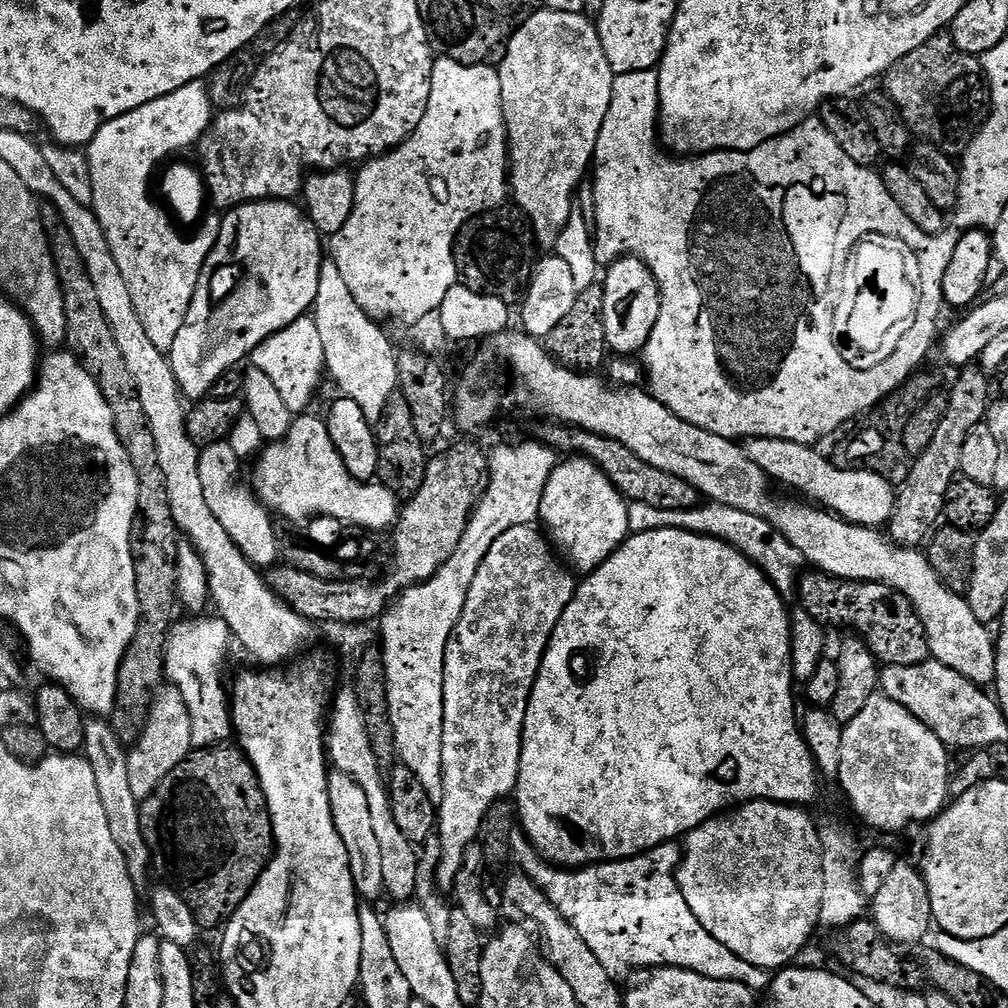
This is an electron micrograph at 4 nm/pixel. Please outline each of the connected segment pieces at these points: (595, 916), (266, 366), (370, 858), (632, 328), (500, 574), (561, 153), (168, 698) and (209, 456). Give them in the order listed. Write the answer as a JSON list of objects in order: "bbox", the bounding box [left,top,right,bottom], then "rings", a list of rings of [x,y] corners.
[{"bbox":[510,827,770,994],"rings":[[[516,827],[510,834],[511,863],[517,864],[519,871],[532,879],[534,883],[550,898],[550,902],[578,930],[582,942],[594,950],[594,958],[606,966],[606,970],[619,974],[623,968],[685,968],[691,972],[702,974],[706,978],[718,978],[730,982],[742,982],[742,986],[760,994],[767,989],[770,976],[763,968],[756,968],[750,962],[738,958],[722,942],[713,938],[694,918],[690,906],[686,906],[686,898],[682,898],[682,890],[676,881],[676,869],[680,866],[682,848],[679,843],[659,844],[641,856],[632,856],[629,860],[609,860],[603,864],[589,864],[587,868],[561,868],[545,859],[530,841],[523,828]]]},{"bbox":[250,314,326,416],"rings":[[[312,314],[298,317],[298,319],[296,319],[296,321],[294,321],[290,326],[286,326],[282,330],[278,330],[270,338],[266,338],[266,342],[262,342],[259,348],[254,349],[250,357],[251,367],[257,368],[258,370],[262,370],[263,373],[267,374],[267,376],[273,380],[274,386],[277,387],[277,391],[281,393],[281,397],[285,400],[285,405],[289,407],[290,411],[294,416],[301,415],[309,409],[307,408],[307,406],[311,402],[319,384],[322,383],[323,380],[326,380],[326,369],[324,366],[325,362],[326,350],[322,350],[322,337],[318,330],[318,322],[316,321],[315,315]]]},{"bbox":[328,770,385,902],"rings":[[[335,770],[328,773],[328,793],[330,794],[330,810],[334,818],[334,826],[346,845],[346,854],[350,858],[350,874],[354,878],[357,897],[364,902],[376,902],[379,896],[385,895],[382,882],[382,853],[378,838],[374,831],[370,805],[366,803],[366,790],[354,782],[344,772]]]},{"bbox":[602,256,660,358],"rings":[[[622,256],[607,265],[602,276],[602,326],[606,330],[606,342],[617,357],[632,358],[643,353],[660,313],[660,287],[654,274],[636,256]]]},{"bbox":[436,524,578,890],"rings":[[[527,524],[514,526],[490,546],[486,558],[482,558],[482,566],[478,566],[478,574],[474,574],[474,582],[470,582],[466,606],[462,606],[462,614],[446,646],[442,726],[444,797],[438,801],[442,858],[436,872],[436,882],[444,890],[455,889],[464,856],[477,843],[482,818],[486,818],[492,803],[513,795],[520,773],[520,747],[532,687],[554,634],[554,626],[558,626],[578,587],[577,577],[562,563],[545,533],[536,530]]]},{"bbox":[498,7,617,250],"rings":[[[541,7],[510,38],[504,61],[498,65],[502,82],[502,114],[508,131],[508,179],[510,196],[532,223],[535,243],[544,250],[555,249],[562,230],[574,214],[574,201],[580,185],[585,183],[593,167],[602,122],[610,110],[617,75],[612,71],[610,58],[602,50],[600,29],[587,20],[583,11],[561,12],[559,7]]]},{"bbox":[126,682,194,801],"rings":[[[165,682],[152,695],[152,705],[148,708],[148,717],[144,729],[135,744],[127,749],[128,765],[126,771],[130,777],[130,791],[134,798],[144,801],[158,790],[162,778],[178,766],[194,750],[194,737],[191,734],[190,710],[175,684]]]},{"bbox":[198,438,278,566],"rings":[[[228,438],[200,449],[198,474],[202,481],[202,490],[206,494],[206,502],[210,510],[214,510],[214,518],[222,522],[226,534],[230,534],[238,550],[250,563],[257,566],[275,565],[278,560],[278,540],[276,544],[276,532],[272,529],[273,517],[254,495],[253,489],[249,485],[247,488],[240,481],[240,466],[242,460],[234,452]]]}]

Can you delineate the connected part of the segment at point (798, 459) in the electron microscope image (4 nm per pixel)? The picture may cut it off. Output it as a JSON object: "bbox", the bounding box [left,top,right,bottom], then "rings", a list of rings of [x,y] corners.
{"bbox":[746,437,897,529],"rings":[[[751,437],[747,441],[746,451],[750,462],[754,462],[765,472],[769,480],[801,492],[796,494],[839,516],[840,519],[847,520],[849,524],[879,529],[892,519],[892,512],[896,509],[897,489],[894,484],[892,488],[891,482],[888,481],[891,479],[887,475],[861,470],[859,467],[839,468],[838,465],[831,464],[822,453],[816,452],[820,450],[813,445],[786,442],[782,438]]]}

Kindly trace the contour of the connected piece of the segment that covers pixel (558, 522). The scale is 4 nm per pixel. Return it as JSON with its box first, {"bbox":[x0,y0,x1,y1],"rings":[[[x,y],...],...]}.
{"bbox":[539,458,629,574],"rings":[[[564,458],[550,474],[550,482],[546,482],[539,523],[545,524],[543,527],[563,563],[573,573],[587,574],[605,564],[628,539],[628,506],[629,501],[594,462]]]}

